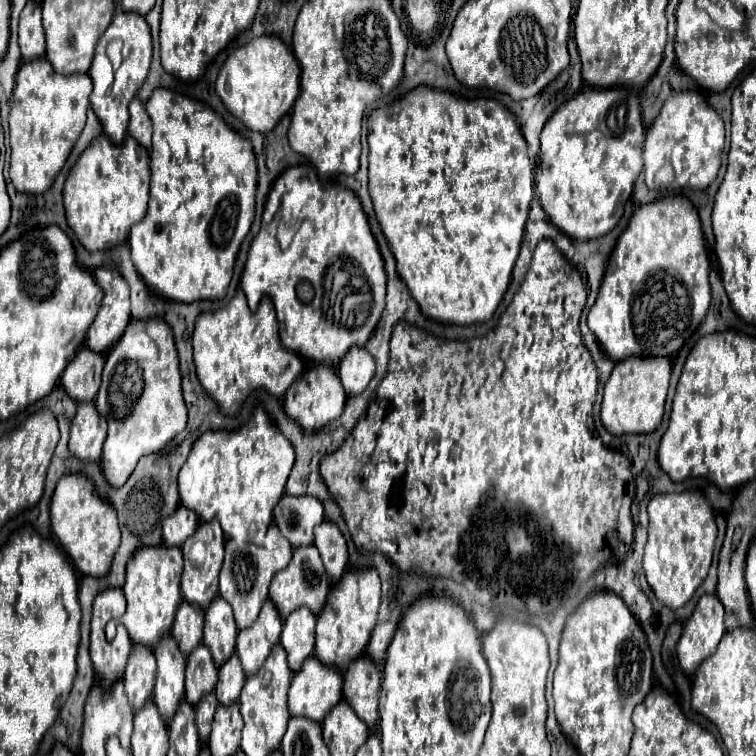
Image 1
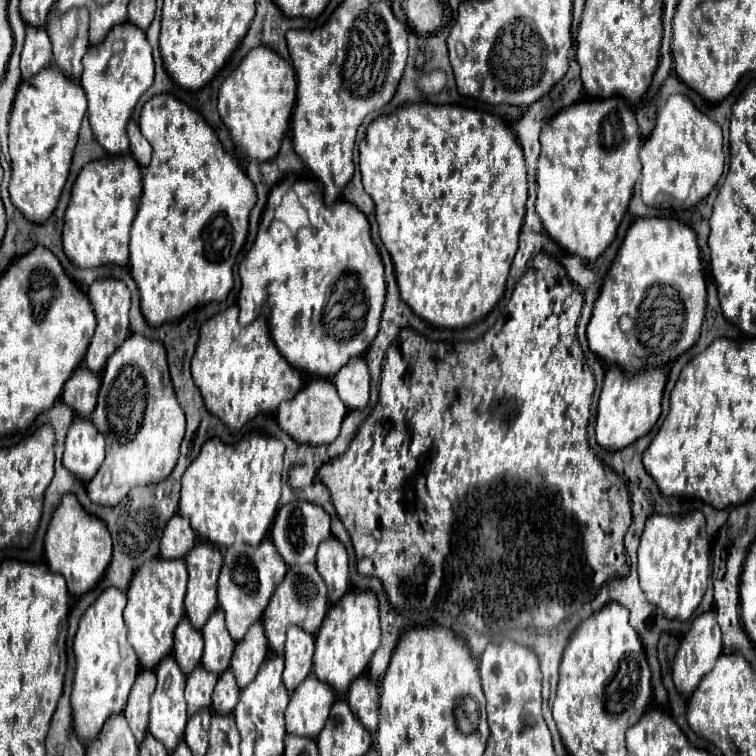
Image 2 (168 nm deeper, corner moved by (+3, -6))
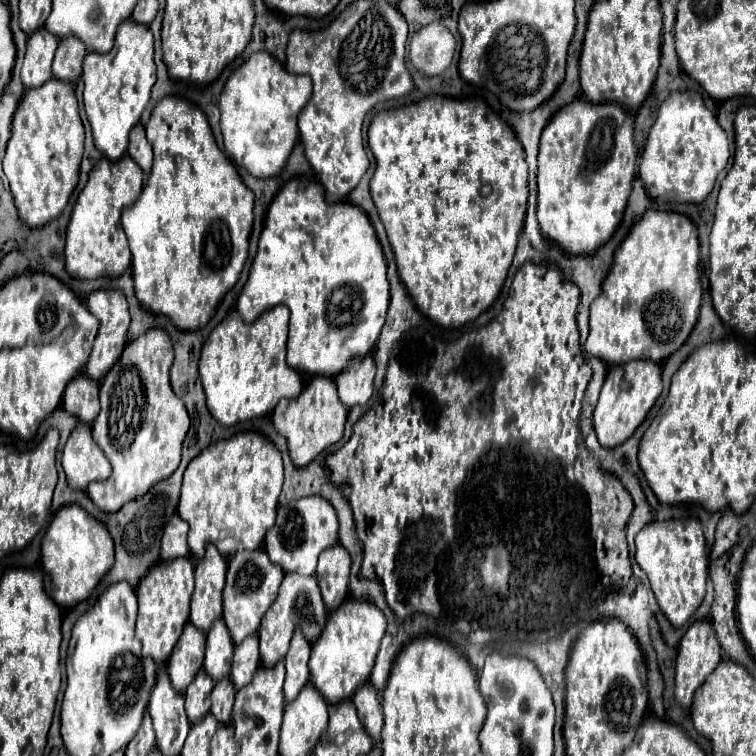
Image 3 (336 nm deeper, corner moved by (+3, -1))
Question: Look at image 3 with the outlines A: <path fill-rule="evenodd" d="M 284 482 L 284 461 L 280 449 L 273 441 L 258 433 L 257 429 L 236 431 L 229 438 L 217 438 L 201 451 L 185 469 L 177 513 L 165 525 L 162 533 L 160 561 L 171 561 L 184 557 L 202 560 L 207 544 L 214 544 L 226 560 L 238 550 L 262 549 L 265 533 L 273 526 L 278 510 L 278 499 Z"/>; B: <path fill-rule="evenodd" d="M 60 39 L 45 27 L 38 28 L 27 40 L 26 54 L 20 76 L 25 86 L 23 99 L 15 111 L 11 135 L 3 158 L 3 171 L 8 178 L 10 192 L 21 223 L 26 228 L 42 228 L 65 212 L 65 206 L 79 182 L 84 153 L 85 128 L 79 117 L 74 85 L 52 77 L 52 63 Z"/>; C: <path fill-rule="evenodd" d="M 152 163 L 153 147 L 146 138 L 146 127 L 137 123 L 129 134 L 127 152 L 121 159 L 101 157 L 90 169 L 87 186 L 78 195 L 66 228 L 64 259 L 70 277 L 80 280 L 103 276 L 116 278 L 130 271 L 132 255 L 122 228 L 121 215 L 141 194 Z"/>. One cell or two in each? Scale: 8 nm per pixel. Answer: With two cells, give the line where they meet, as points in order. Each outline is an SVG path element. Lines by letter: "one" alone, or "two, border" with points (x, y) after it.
A: two, border (177, 512), (189, 526), (187, 545), (191, 556)
B: two, border (51, 77), (39, 86), (26, 89)
C: two, border (126, 152), (137, 164), (145, 175)

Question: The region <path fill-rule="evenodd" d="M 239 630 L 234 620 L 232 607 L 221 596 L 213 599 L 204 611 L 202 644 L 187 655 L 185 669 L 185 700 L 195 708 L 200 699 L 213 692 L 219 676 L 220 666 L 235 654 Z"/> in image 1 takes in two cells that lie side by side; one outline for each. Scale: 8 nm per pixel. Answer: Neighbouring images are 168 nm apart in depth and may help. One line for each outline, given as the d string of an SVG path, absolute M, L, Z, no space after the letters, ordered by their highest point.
M217 596L204 611L202 644L210 650L210 656L218 668L235 654L238 633L232 607L221 596Z
M203 644L187 655L185 669L185 700L195 708L200 699L213 692L219 676L219 668Z

